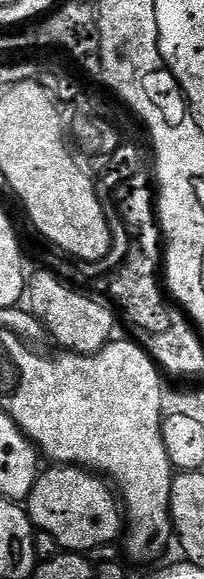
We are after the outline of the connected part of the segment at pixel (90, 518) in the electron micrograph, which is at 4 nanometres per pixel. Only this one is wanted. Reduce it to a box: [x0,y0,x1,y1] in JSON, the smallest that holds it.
[25,464,125,554]

